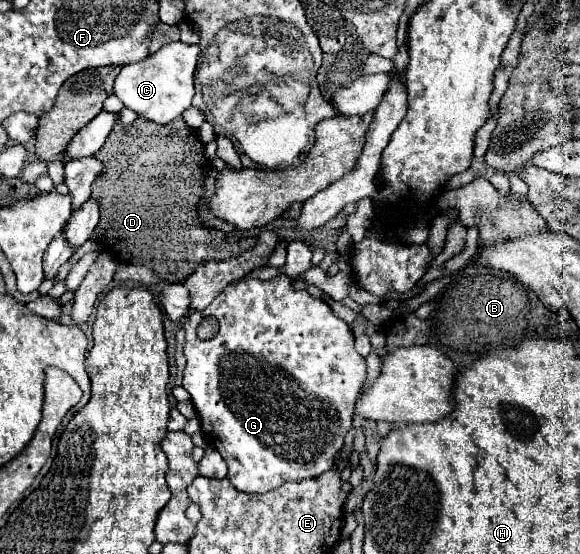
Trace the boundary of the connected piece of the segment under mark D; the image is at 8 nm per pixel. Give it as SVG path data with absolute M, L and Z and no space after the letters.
M138 118L130 128L116 124L96 156L106 164L106 168L92 184L92 198L100 204L100 224L96 226L92 240L100 242L104 250L120 262L146 266L164 282L184 282L200 264L240 256L256 244L256 238L238 232L232 224L212 218L210 214L202 218L198 216L196 208L202 200L202 178L208 174L206 168L210 166L196 130L186 126L182 118L176 118L166 126L144 118Z

